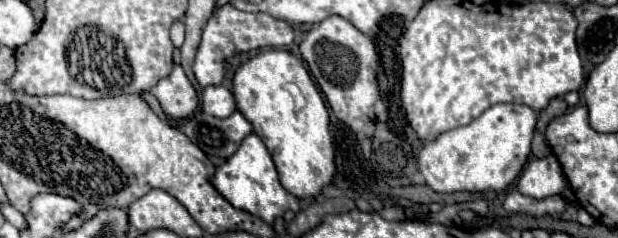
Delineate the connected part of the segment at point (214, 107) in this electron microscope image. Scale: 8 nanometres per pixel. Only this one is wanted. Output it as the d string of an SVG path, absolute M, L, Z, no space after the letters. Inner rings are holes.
M210 85L202 93L202 109L214 117L230 117L236 111L236 101L226 87Z

